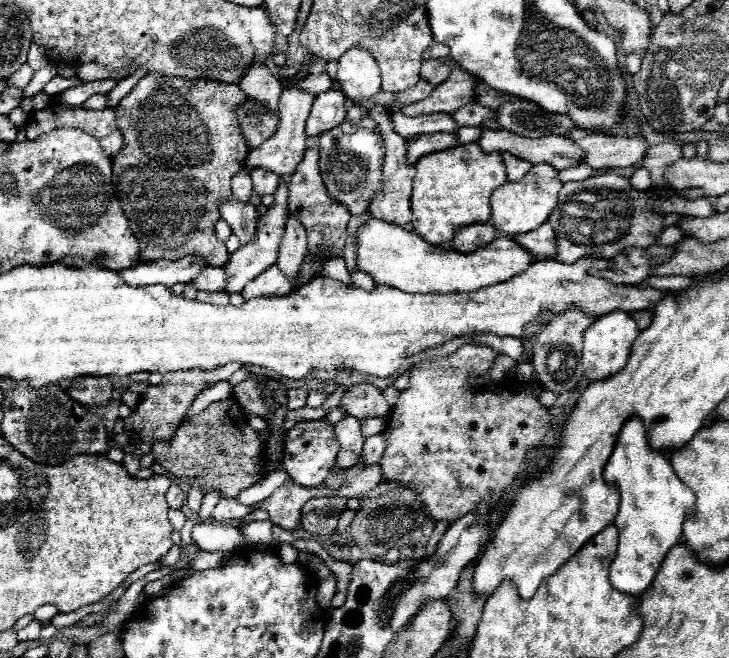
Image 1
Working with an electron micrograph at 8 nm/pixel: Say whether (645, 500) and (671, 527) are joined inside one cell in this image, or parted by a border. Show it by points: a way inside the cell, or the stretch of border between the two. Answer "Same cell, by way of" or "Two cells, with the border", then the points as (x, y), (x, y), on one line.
Same cell, by way of (658, 518)

